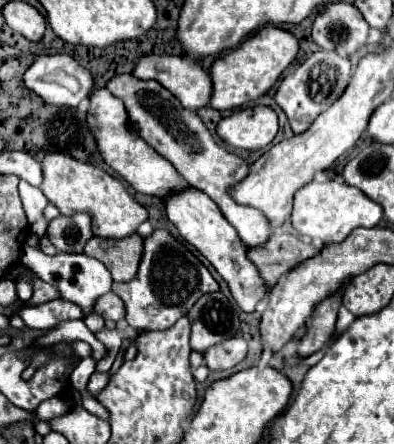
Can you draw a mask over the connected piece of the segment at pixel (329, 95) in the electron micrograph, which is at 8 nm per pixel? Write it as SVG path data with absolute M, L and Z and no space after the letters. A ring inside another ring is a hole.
M314 51L296 71L288 73L282 79L274 99L284 109L292 131L304 133L320 113L324 113L332 103L336 103L342 97L350 79L352 79L350 59L344 59L334 51Z

